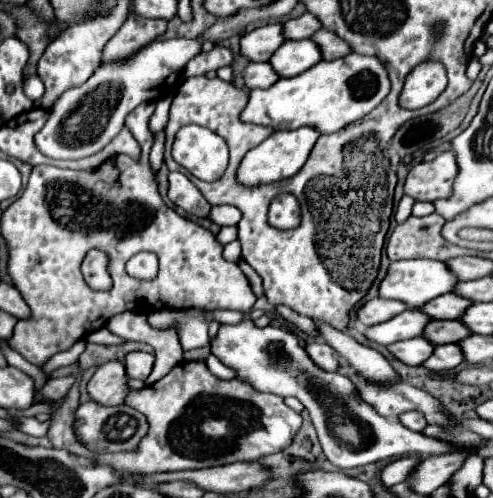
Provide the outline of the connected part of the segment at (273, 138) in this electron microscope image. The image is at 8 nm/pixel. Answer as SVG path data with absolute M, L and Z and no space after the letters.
M298 128L298 130L290 130L290 132L270 134L262 144L254 146L242 158L242 162L238 166L238 172L236 172L238 184L242 188L256 188L256 186L274 184L278 180L292 178L304 166L316 138L318 138L318 132L314 132L314 128Z

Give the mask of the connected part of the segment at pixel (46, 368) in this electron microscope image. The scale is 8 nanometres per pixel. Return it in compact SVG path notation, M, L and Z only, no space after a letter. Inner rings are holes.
M86 339L76 342L69 350L53 355L41 368L47 376L60 367L65 367L77 362L80 354L85 350Z

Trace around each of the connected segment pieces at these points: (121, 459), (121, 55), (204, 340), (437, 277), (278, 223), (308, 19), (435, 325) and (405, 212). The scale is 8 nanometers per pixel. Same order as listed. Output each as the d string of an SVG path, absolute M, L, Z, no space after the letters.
M184 362L184 364L178 364L176 368L172 368L162 380L158 380L158 382L154 382L154 384L150 384L150 386L144 386L144 388L140 388L140 390L132 390L130 388L130 398L126 400L126 404L128 406L132 406L132 408L136 408L138 412L142 412L144 416L146 416L146 420L148 420L148 424L150 424L150 428L148 428L148 434L140 440L140 444L138 444L138 448L134 450L134 452L114 452L114 454L100 454L98 458L94 458L92 462L94 464L98 464L98 466L110 466L110 468L114 468L114 472L122 478L120 482L124 482L124 476L126 478L144 478L144 476L152 476L152 474L158 474L158 472L178 472L178 470L200 470L200 468L212 468L212 466L222 466L222 464L232 464L232 462L242 462L242 460L260 460L260 458L264 458L264 456L268 456L268 454L274 454L274 452L280 452L280 450L284 450L286 446L290 446L290 442L292 442L292 438L294 438L294 434L298 432L298 428L300 428L300 424L302 424L302 416L300 414L296 414L292 408L288 408L286 404L284 404L284 400L280 398L280 396L274 396L274 394L264 394L264 392L256 392L254 388L250 388L250 384L246 384L246 382L240 382L240 380L220 380L220 378L216 378L216 376L212 376L210 374L210 370L206 368L206 364L204 362Z
M130 16L104 46L100 64L112 64L132 58L140 48L148 46L150 40L160 38L166 32L166 26L168 20L148 20L141 16Z
M150 312L148 319L150 326L162 329L166 326L176 326L180 344L184 350L200 348L210 344L208 340L208 324L202 320L202 312Z
M400 260L392 262L388 268L388 274L378 286L378 296L388 300L402 300L406 306L422 306L426 300L432 300L440 294L452 292L456 284L456 276L446 268L444 262L438 260Z
M282 194L280 198L274 198L270 204L268 220L272 226L282 228L282 230L296 228L298 220L300 220L300 208L298 208L298 202L294 200L294 196Z
M306 12L300 18L286 20L282 24L282 36L284 36L284 40L304 40L304 38L310 38L318 28L322 28L318 18L312 16L310 12Z
M432 320L430 324L426 324L422 338L426 338L430 344L438 346L438 344L458 342L456 338L462 340L468 334L470 334L470 330L458 320Z
M402 196L400 204L398 204L398 210L396 210L396 220L398 222L406 220L412 214L412 206L414 206L414 198L412 196Z

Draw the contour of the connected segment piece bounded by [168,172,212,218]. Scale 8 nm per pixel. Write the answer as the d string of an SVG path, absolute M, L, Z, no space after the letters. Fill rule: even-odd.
M170 172L168 198L170 198L178 208L186 210L188 215L198 216L198 218L208 218L210 208L212 208L212 206L206 202L206 198L198 192L198 188L196 188L182 172Z

